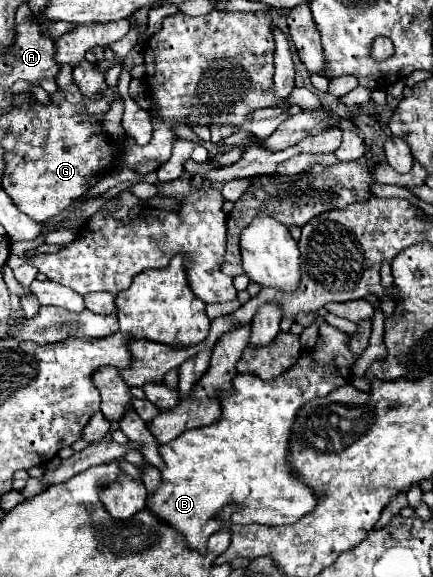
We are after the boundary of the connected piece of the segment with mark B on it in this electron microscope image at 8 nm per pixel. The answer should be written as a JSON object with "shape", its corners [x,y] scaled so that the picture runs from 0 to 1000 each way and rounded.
{"shape":[[[737,565],[737,593],[732,593],[732,620],[723,610],[700,610],[691,624],[649,652],[630,659],[603,659],[589,648],[547,648],[538,662],[538,676],[510,683],[510,690],[529,690],[529,697],[510,693],[515,721],[506,731],[455,742],[455,745],[427,745],[409,763],[395,763],[390,769],[376,769],[367,776],[367,787],[381,797],[381,811],[372,815],[376,839],[372,846],[339,863],[339,880],[372,894],[372,901],[400,908],[413,922],[427,925],[432,943],[441,950],[455,950],[464,957],[464,943],[478,943],[478,932],[501,922],[515,905],[497,901],[501,887],[520,873],[557,873],[561,884],[533,894],[533,908],[612,908],[612,912],[649,912],[649,908],[677,908],[695,901],[704,891],[723,887],[732,870],[741,867],[737,856],[714,849],[714,842],[700,842],[667,804],[667,745],[677,742],[677,731],[686,724],[686,711],[704,704],[704,697],[718,697],[723,690],[741,690],[760,683],[769,672],[783,672],[806,662],[811,641],[824,627],[824,614],[806,603],[806,579],[760,565]]]}

